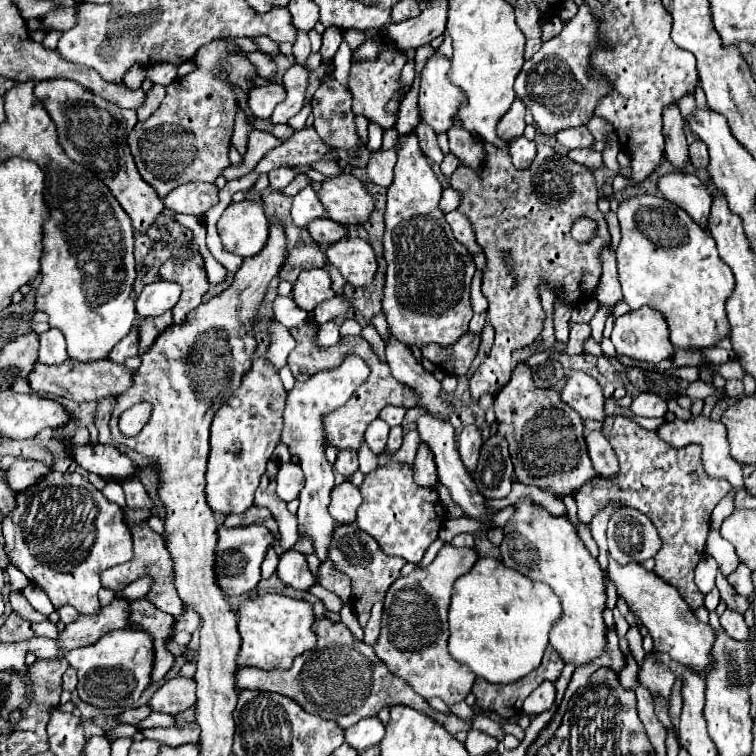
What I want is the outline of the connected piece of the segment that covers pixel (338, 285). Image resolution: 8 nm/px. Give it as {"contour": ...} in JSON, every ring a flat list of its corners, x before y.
{"contour":[[326,264,324,268,326,268,326,270,330,272,330,276,332,276,332,290,342,294,342,292,344,292,344,284,346,284,346,280,342,278,342,274,340,274,332,264]]}

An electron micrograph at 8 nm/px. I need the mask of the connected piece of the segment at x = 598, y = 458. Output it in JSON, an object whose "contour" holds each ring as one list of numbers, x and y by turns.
{"contour":[[584,430,586,432,586,446,590,460,594,464,594,470,600,472,606,478,612,478,618,472,618,458,614,456,614,450,610,448,608,438,600,430]]}

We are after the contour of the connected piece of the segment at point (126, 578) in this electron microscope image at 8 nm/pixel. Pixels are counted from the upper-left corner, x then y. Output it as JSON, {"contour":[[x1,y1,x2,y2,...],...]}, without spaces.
{"contour":[[148,522,142,524,134,524,130,526,132,530,132,538,134,538,134,558,126,564,108,568,106,572,102,572,102,586,108,590,122,590,124,586,128,586,130,582,138,580,138,578,152,578,152,588,146,594,146,600,150,600,158,610,170,614,170,616,180,616,182,614,182,602,180,598,176,598,176,588,174,588,173,562,166,546,164,546,164,538,160,534,156,534]]}

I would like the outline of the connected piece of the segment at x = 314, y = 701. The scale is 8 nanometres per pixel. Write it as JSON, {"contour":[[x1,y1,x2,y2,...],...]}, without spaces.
{"contour":[[318,618,314,624,314,634,318,638,316,646,310,652,304,652,294,660,292,668,286,672,266,672,258,668,238,668,236,674,236,690,262,690,276,692,298,702,306,712,316,714,320,718,332,720,338,724,338,712,380,712,382,708,392,706,410,706,436,722,440,722,450,734,460,730,470,730,470,718,462,720,458,716,450,716,438,712,426,704,422,696,418,696,402,678,390,674,386,664,378,660,372,646,358,642,350,630,342,622,330,622,326,618]]}

